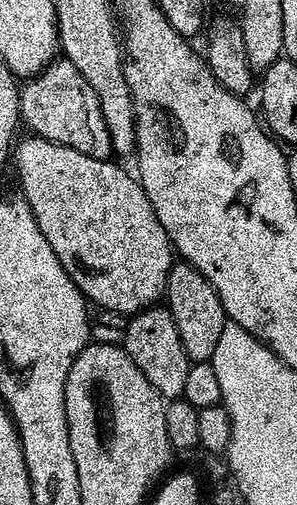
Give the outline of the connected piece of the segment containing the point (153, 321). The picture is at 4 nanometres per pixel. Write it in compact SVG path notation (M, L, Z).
M154 305L134 314L125 327L125 351L139 365L139 373L155 385L162 399L180 399L183 396L183 384L187 382L189 358L179 341L179 329L175 329L175 317L171 317L168 306Z

